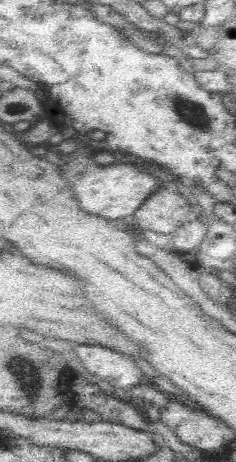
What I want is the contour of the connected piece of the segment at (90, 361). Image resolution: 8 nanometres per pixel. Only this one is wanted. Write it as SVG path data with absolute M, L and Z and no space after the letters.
M79 345L75 354L91 375L99 380L107 380L113 387L131 391L143 383L143 375L135 365L137 359L129 359L123 353L97 345Z

